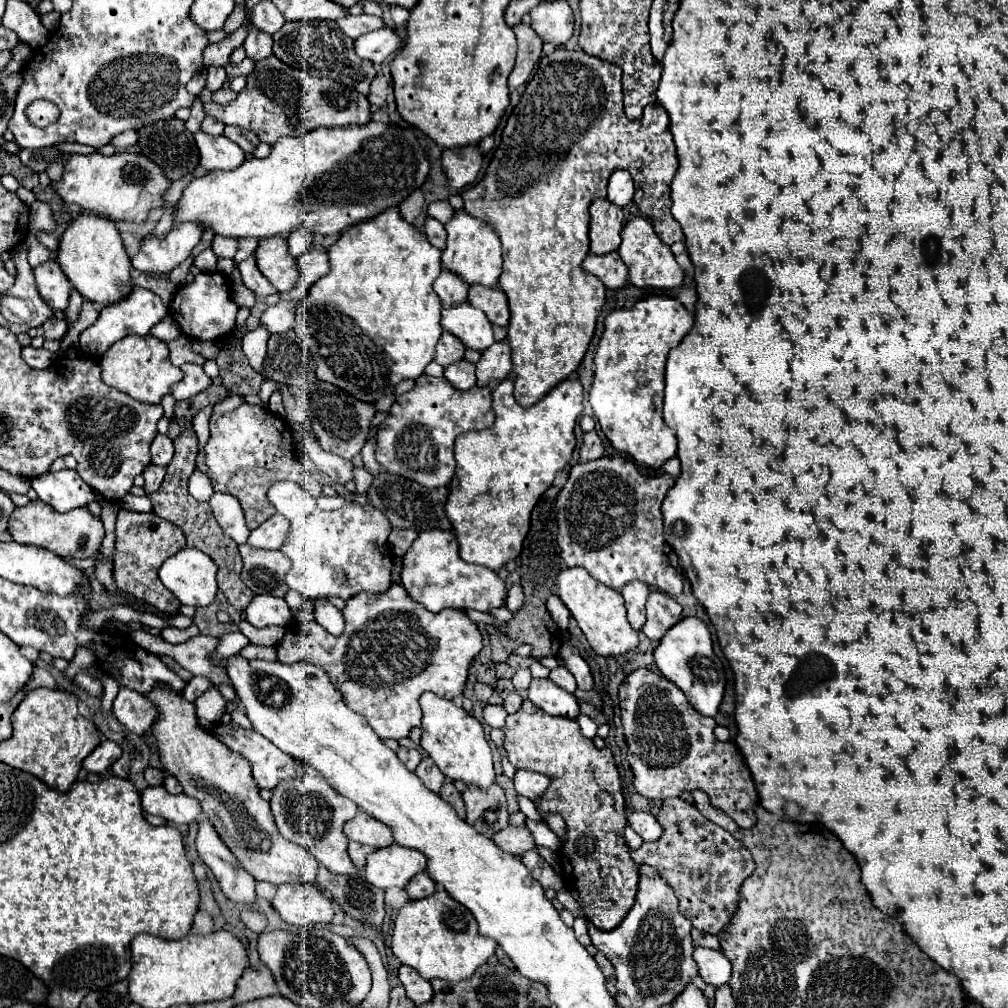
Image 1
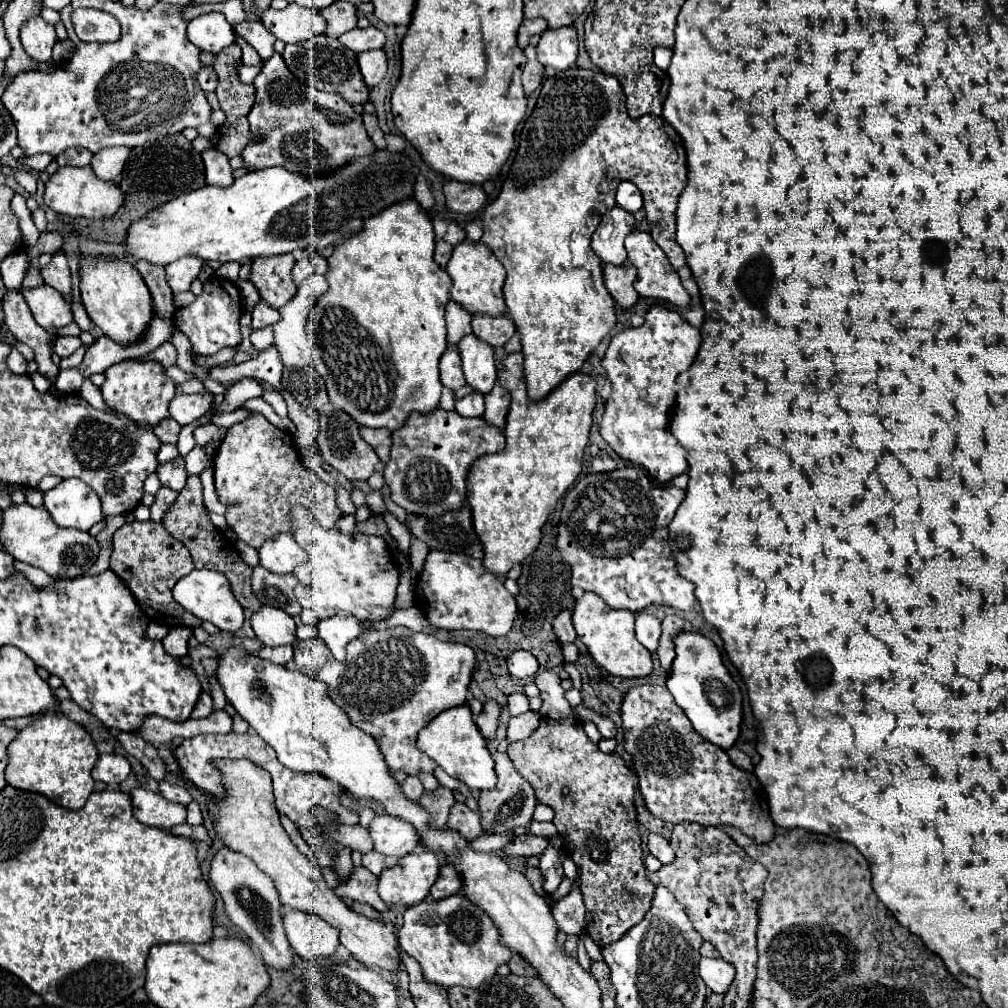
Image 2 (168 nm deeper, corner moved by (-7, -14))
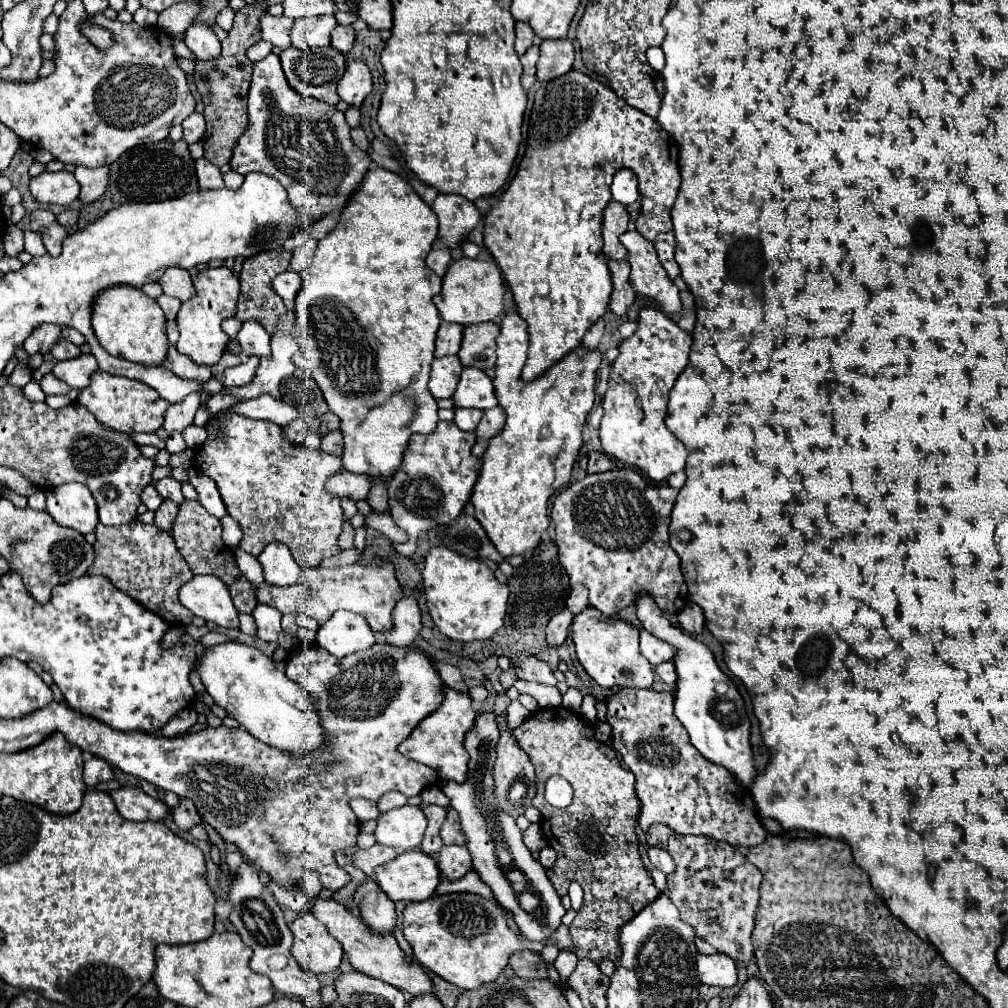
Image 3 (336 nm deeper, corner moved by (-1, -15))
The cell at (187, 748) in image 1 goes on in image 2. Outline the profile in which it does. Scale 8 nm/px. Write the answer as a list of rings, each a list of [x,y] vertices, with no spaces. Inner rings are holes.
[[[215,760],[215,768],[223,778],[225,796],[209,796],[209,804],[213,804],[219,812],[219,818],[213,818],[213,828],[219,840],[229,848],[235,850],[255,862],[261,872],[265,872],[277,892],[279,900],[285,908],[303,910],[327,920],[331,926],[341,930],[341,944],[353,954],[355,960],[365,964],[367,968],[383,968],[383,970],[397,970],[401,960],[395,950],[397,936],[395,926],[391,922],[377,922],[369,920],[353,910],[349,910],[341,898],[329,888],[323,878],[323,872],[317,864],[313,864],[307,856],[303,856],[297,846],[291,842],[289,834],[279,822],[279,812],[273,802],[271,790],[271,776],[267,770],[255,766],[249,760]]]

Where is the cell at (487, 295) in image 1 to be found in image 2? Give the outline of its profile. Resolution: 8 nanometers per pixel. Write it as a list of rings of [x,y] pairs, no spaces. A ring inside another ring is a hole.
[[[505,314],[501,316],[473,316],[473,334],[489,342],[491,346],[499,348],[509,342],[509,338],[515,334],[515,324]]]

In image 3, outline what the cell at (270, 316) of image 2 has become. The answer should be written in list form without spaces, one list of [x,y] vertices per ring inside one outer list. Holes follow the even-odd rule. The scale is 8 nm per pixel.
[[[253,321],[253,323],[243,323],[237,341],[241,345],[243,355],[255,355],[255,357],[269,357],[271,355],[271,347],[269,347],[269,335],[265,333],[263,325]]]

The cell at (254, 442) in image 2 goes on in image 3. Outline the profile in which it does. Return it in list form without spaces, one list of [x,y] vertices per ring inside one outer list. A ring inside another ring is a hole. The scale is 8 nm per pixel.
[[[227,413],[221,417],[221,435],[215,439],[207,437],[207,441],[197,449],[193,465],[215,481],[229,515],[243,529],[243,541],[239,547],[249,555],[257,557],[263,547],[273,541],[285,543],[301,567],[317,567],[323,559],[341,553],[337,547],[337,537],[341,533],[343,509],[339,499],[325,491],[327,477],[341,471],[341,459],[337,455],[289,443],[277,423]]]

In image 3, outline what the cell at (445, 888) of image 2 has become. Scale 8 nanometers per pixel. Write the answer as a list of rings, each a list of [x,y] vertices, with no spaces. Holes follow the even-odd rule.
[[[443,845],[439,851],[439,869],[449,879],[463,877],[471,865],[469,865],[469,851],[465,845]]]

